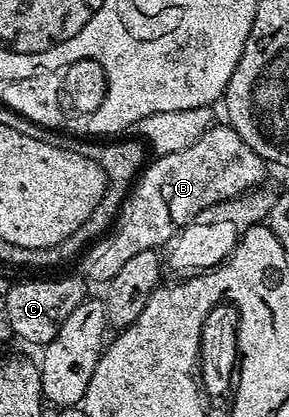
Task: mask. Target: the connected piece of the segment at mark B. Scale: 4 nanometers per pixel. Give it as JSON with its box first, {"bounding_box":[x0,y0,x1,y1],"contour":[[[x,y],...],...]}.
{"bounding_box":[80,123,267,282],"contour":[[[215,123],[188,150],[158,156],[151,159],[148,166],[143,167],[133,185],[128,207],[125,209],[120,223],[113,230],[107,232],[102,239],[95,240],[80,257],[83,272],[81,275],[87,281],[108,282],[112,278],[116,278],[116,273],[126,265],[128,258],[132,258],[144,250],[158,250],[169,245],[170,239],[185,224],[196,221],[200,213],[208,212],[212,206],[223,204],[226,200],[245,196],[247,192],[257,189],[261,185],[258,183],[266,176],[267,161],[263,160],[260,154],[256,154],[256,150],[252,150],[252,146],[248,146],[244,142],[244,138],[240,138],[240,134],[236,134],[236,130],[231,128],[229,123],[221,123]]]}

